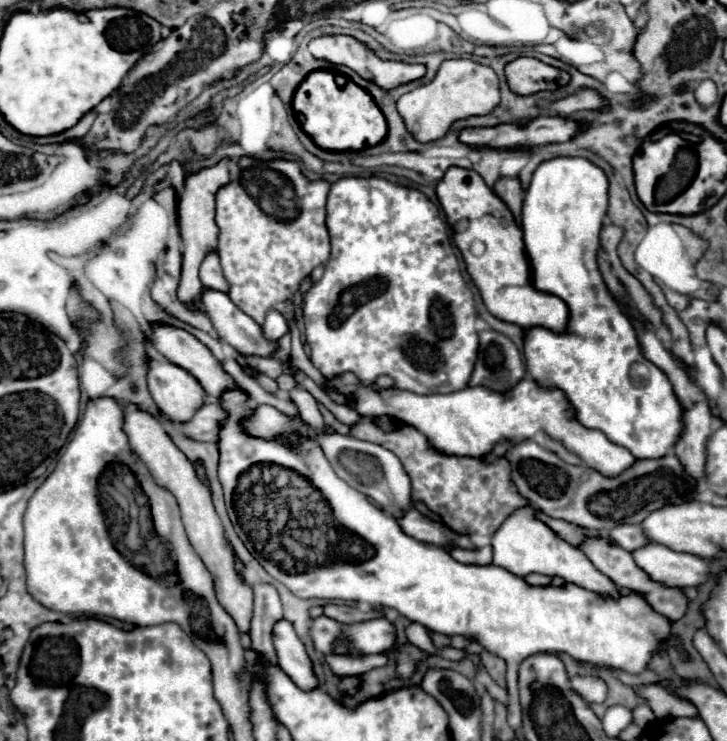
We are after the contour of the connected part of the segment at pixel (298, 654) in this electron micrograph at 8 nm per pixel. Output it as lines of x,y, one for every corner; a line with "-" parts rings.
278,620
272,628
272,642
278,656
278,666
294,680
302,690
312,690
318,686
318,680
312,670
312,662
304,650
304,644
296,636
288,620

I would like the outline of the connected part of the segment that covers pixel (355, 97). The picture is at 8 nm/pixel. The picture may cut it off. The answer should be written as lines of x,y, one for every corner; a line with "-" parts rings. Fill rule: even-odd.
328,70
312,72
302,80
294,92
292,108
304,114
304,132
324,150
362,150
382,142
386,136
386,118
374,104
374,98
350,78
346,78
344,86
338,86
334,74

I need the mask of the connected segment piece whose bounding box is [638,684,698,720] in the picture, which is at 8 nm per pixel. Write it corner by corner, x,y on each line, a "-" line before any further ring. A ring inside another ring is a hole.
650,684
650,686
640,686
638,694
644,696
654,710
658,720
670,720
674,718
698,718
698,708
690,702
678,700
672,694
668,694
662,686

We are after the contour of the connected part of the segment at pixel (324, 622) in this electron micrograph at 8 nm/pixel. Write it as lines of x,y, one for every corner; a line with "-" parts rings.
328,616
314,618
310,626
310,638
314,642
314,648
324,654
348,654
344,646
334,646
334,640
340,636
340,630
342,624

